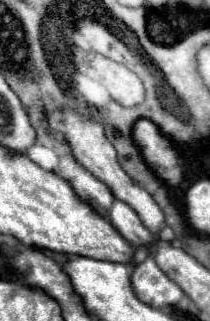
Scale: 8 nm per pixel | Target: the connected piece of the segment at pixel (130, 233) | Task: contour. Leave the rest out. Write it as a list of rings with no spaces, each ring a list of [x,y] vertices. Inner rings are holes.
[[[114,200],[110,212],[108,212],[108,220],[112,222],[112,226],[132,244],[132,246],[144,246],[144,244],[152,244],[152,236],[150,232],[144,228],[144,224],[140,222],[138,214],[122,200]]]

